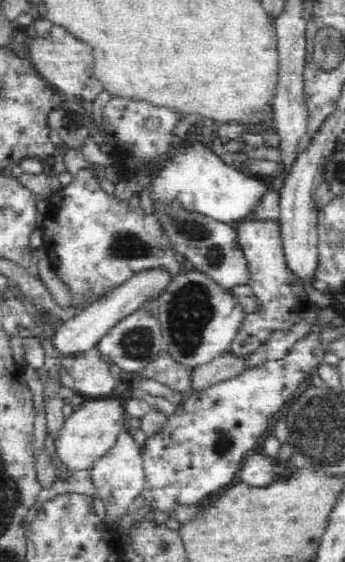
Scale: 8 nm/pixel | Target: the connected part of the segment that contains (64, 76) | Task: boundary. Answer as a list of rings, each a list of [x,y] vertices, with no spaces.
[[[54,23],[43,36],[34,38],[30,47],[31,61],[47,83],[56,85],[61,92],[80,95],[87,81],[94,77],[92,47],[79,41],[65,26]]]

